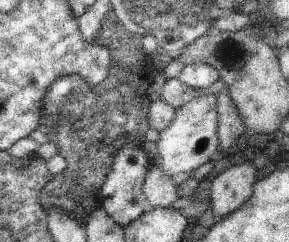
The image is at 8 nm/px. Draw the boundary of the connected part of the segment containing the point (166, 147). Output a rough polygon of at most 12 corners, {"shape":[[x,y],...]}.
{"shape":[[218,95],[194,96],[150,161],[192,173],[219,147]]}

